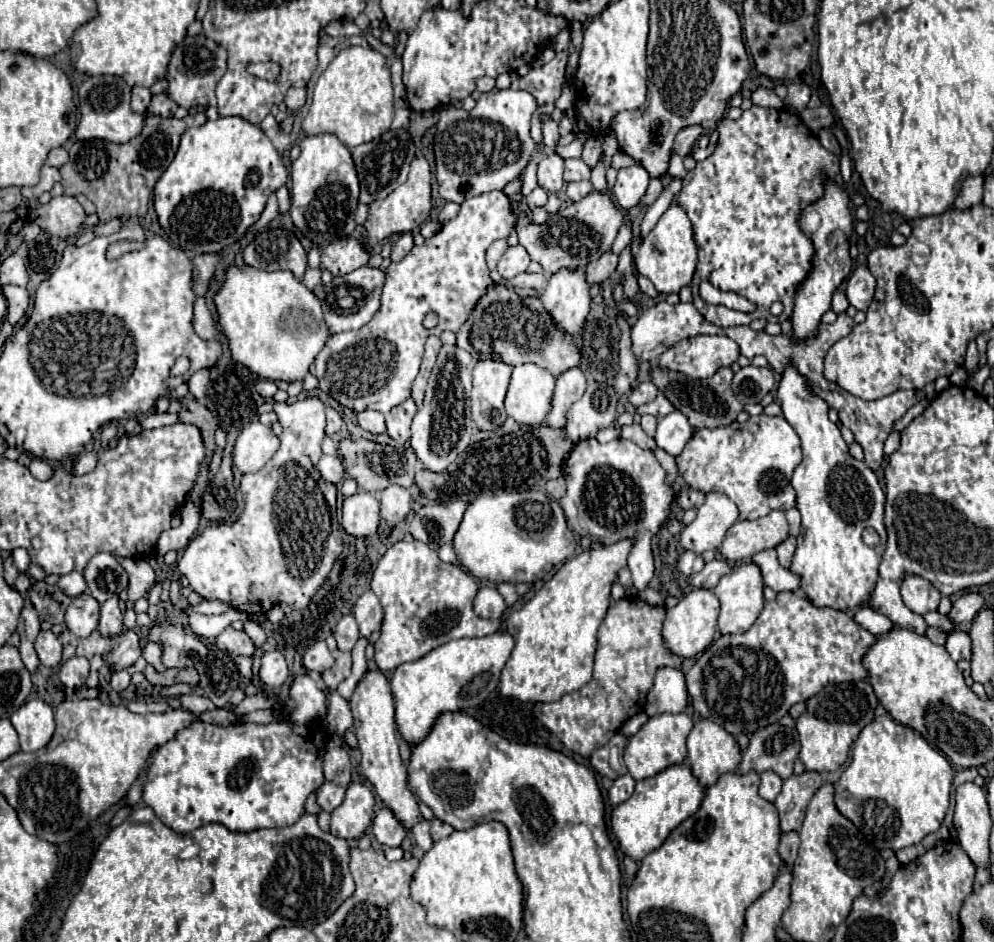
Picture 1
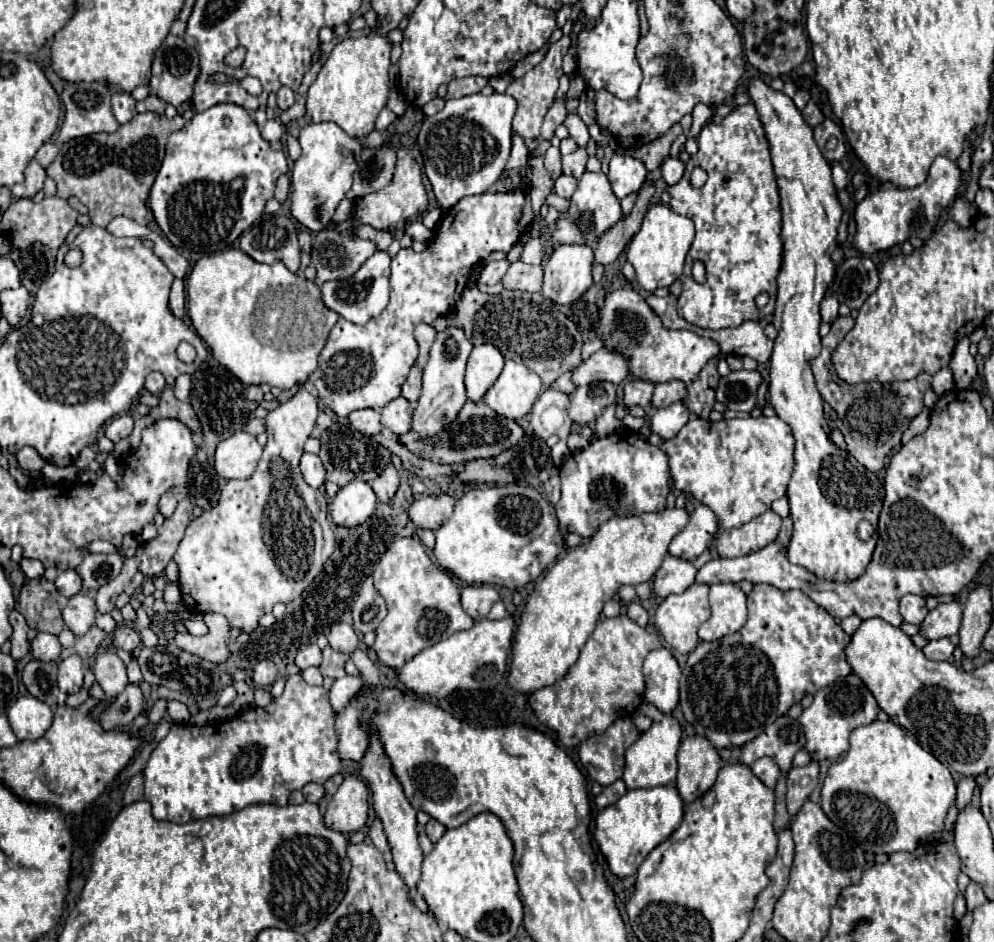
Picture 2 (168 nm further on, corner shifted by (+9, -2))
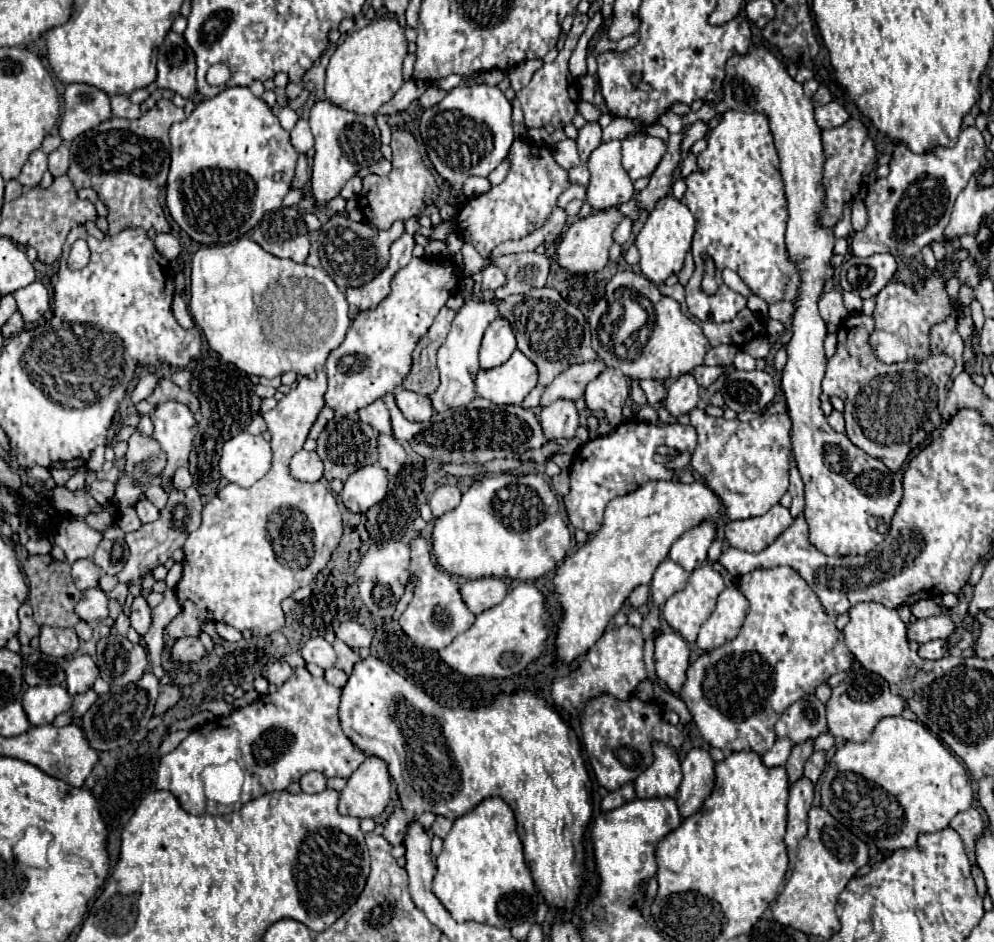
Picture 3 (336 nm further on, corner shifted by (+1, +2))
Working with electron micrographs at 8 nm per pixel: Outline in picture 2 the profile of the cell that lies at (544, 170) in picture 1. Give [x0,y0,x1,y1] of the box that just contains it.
[545,148,561,180]

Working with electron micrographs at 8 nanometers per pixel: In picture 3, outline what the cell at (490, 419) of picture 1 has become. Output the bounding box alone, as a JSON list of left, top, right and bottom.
[479,318,517,370]

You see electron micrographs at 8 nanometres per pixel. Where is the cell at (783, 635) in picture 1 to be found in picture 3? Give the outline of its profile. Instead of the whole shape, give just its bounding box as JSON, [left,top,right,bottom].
[679,568,853,754]

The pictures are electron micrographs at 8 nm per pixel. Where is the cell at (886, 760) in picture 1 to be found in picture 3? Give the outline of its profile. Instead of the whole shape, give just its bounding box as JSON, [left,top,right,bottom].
[821,716,973,850]

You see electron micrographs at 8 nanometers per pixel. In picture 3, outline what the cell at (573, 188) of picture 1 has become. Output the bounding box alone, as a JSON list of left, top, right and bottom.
[569,164,589,186]

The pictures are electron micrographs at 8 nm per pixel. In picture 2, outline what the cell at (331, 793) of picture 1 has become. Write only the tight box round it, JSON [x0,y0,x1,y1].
[303,784,325,802]

